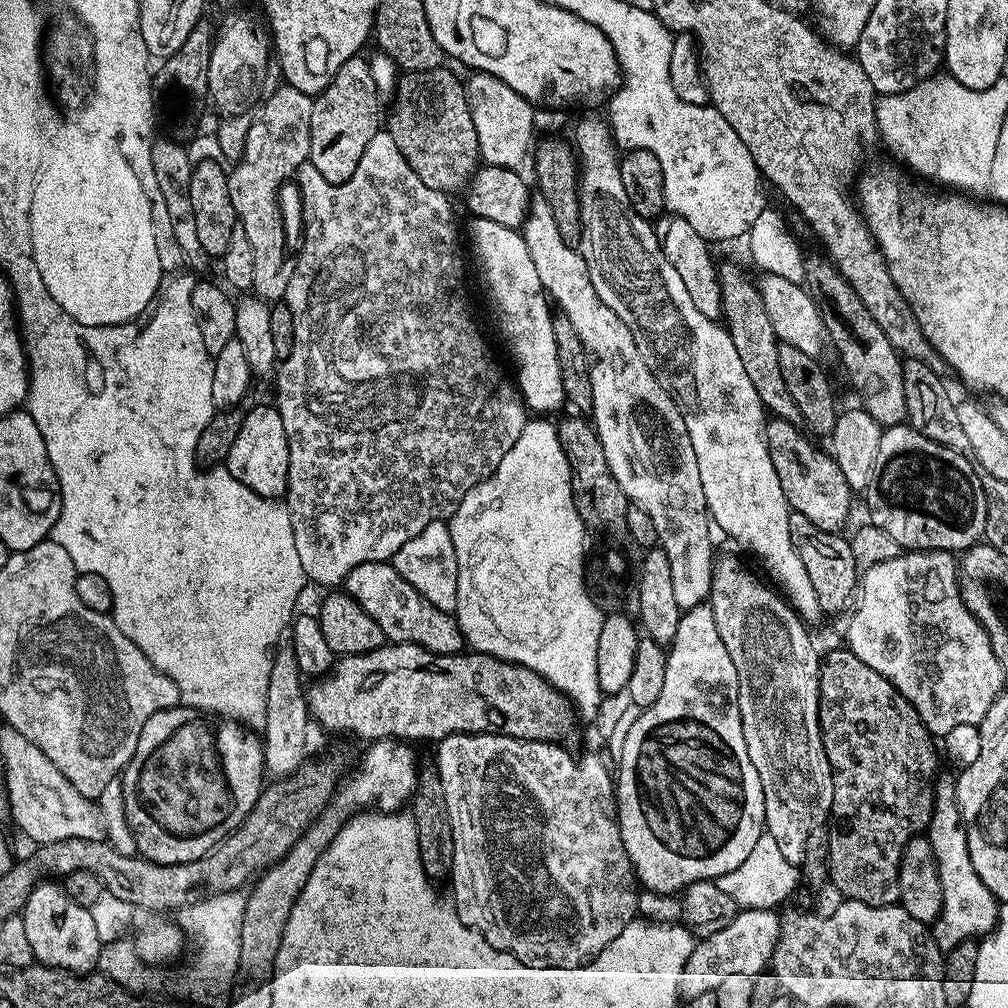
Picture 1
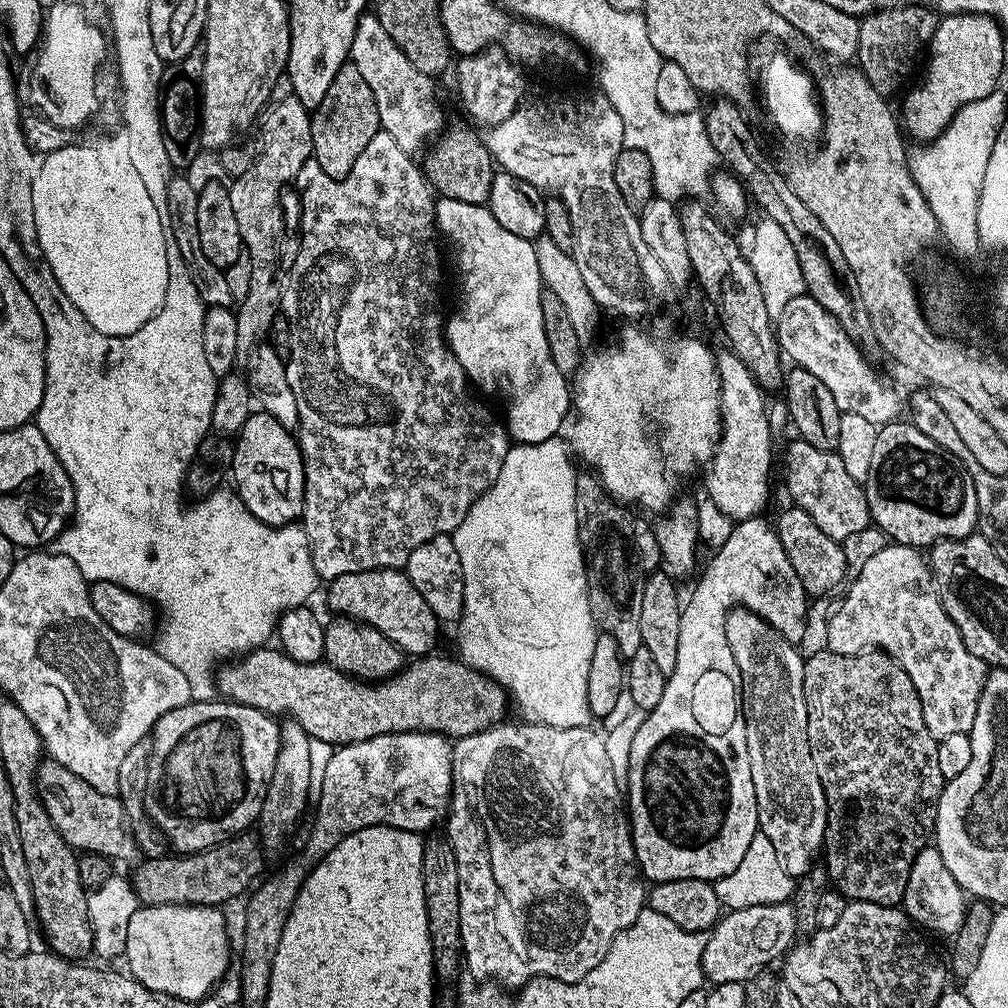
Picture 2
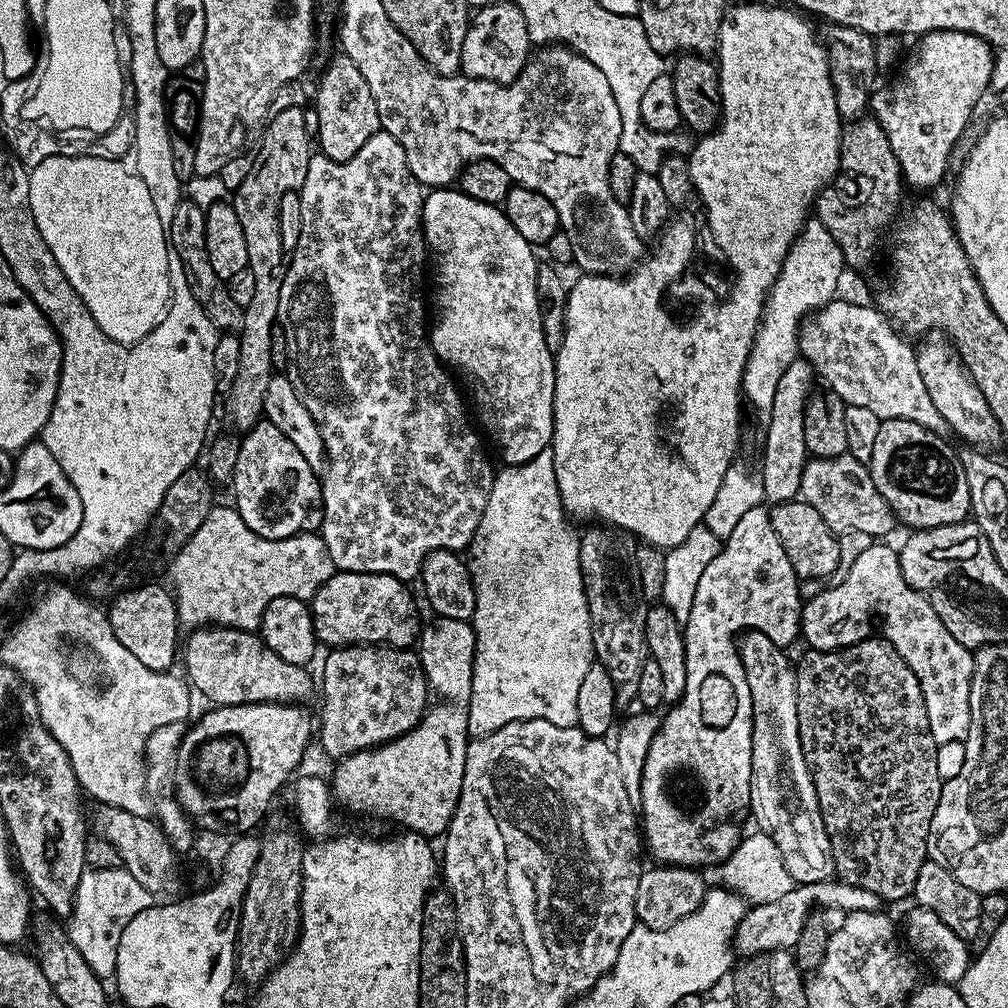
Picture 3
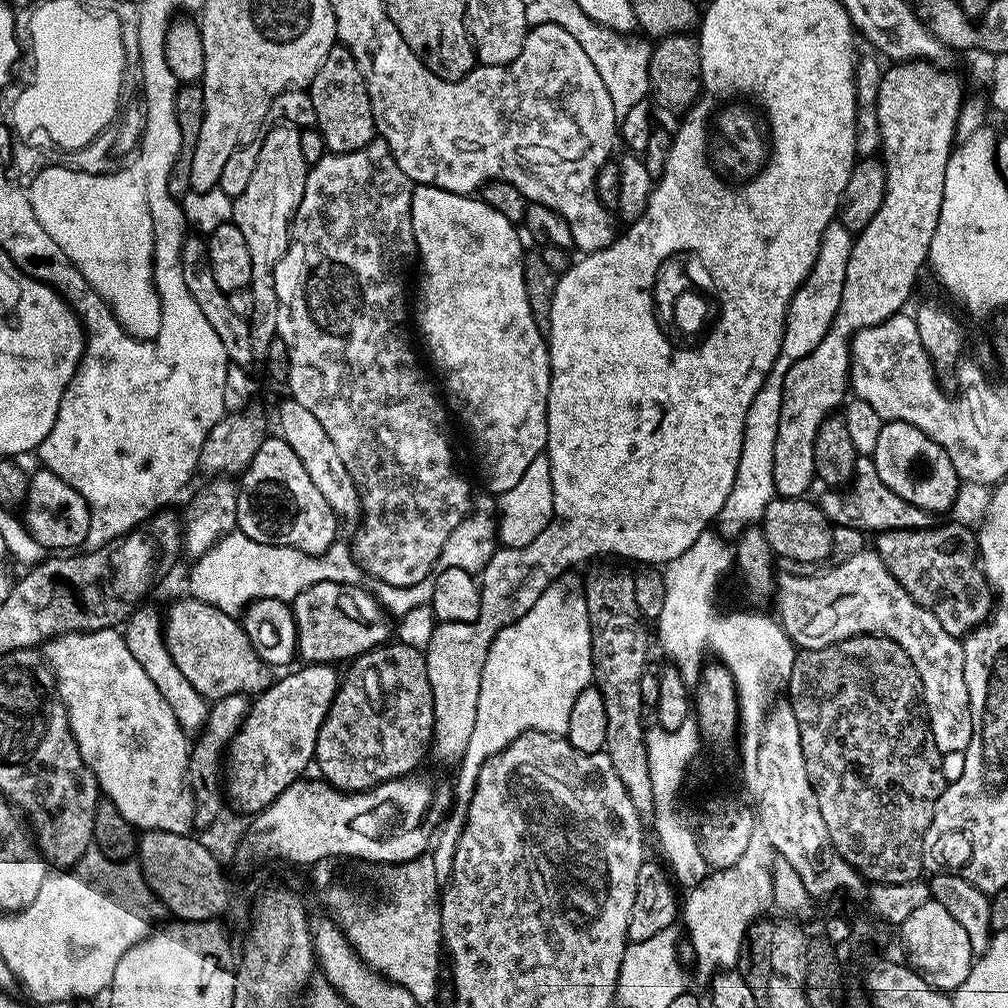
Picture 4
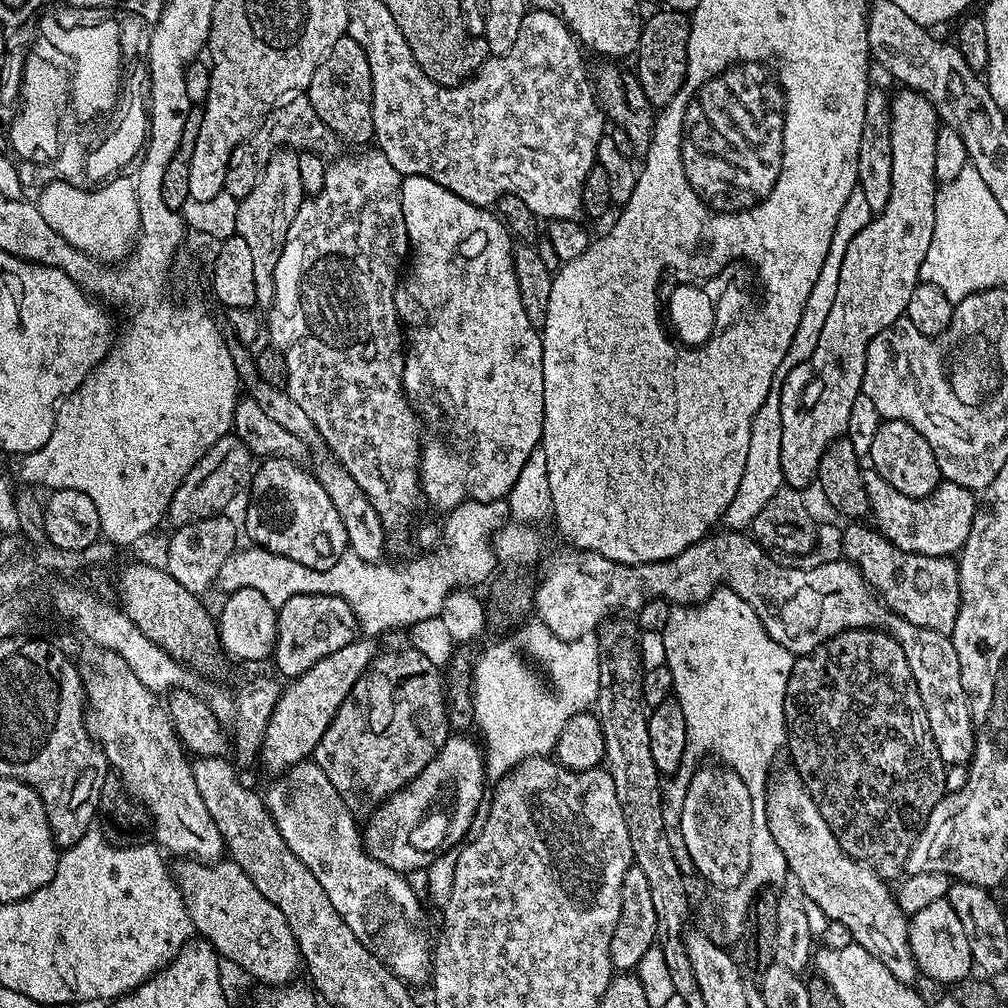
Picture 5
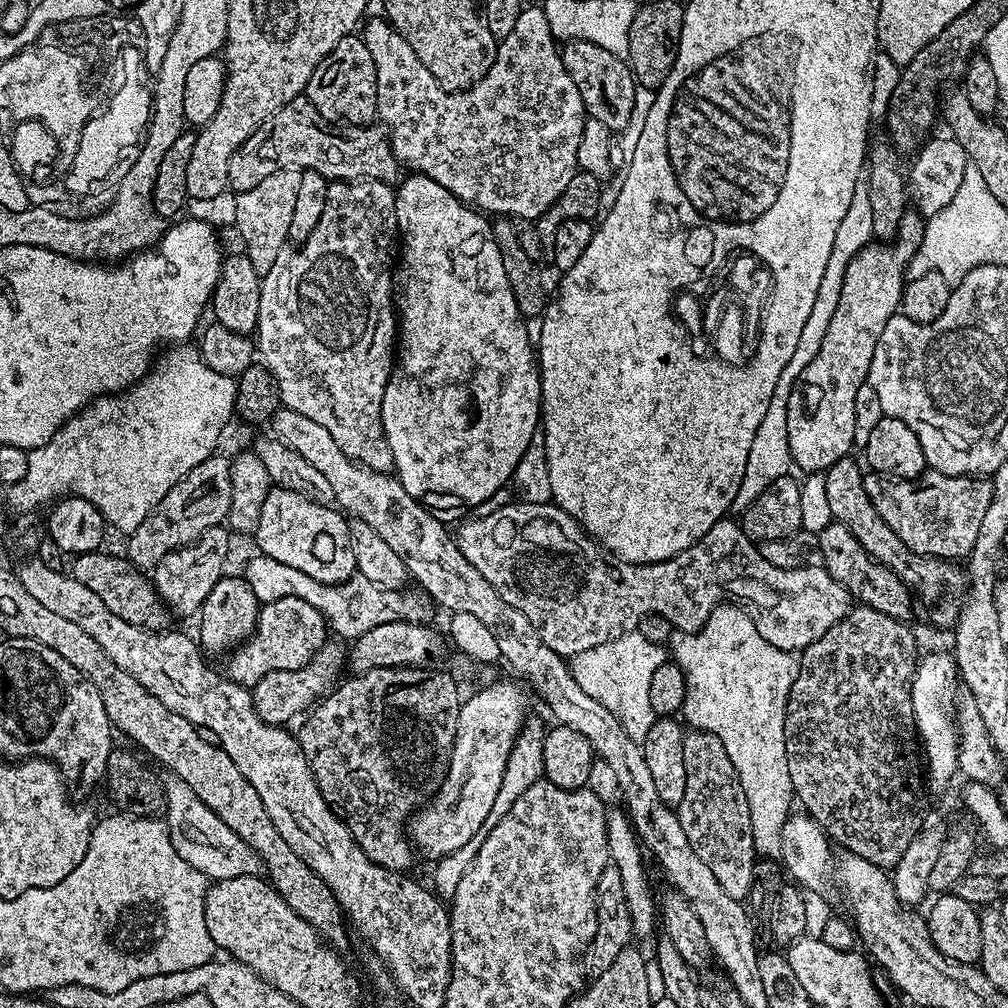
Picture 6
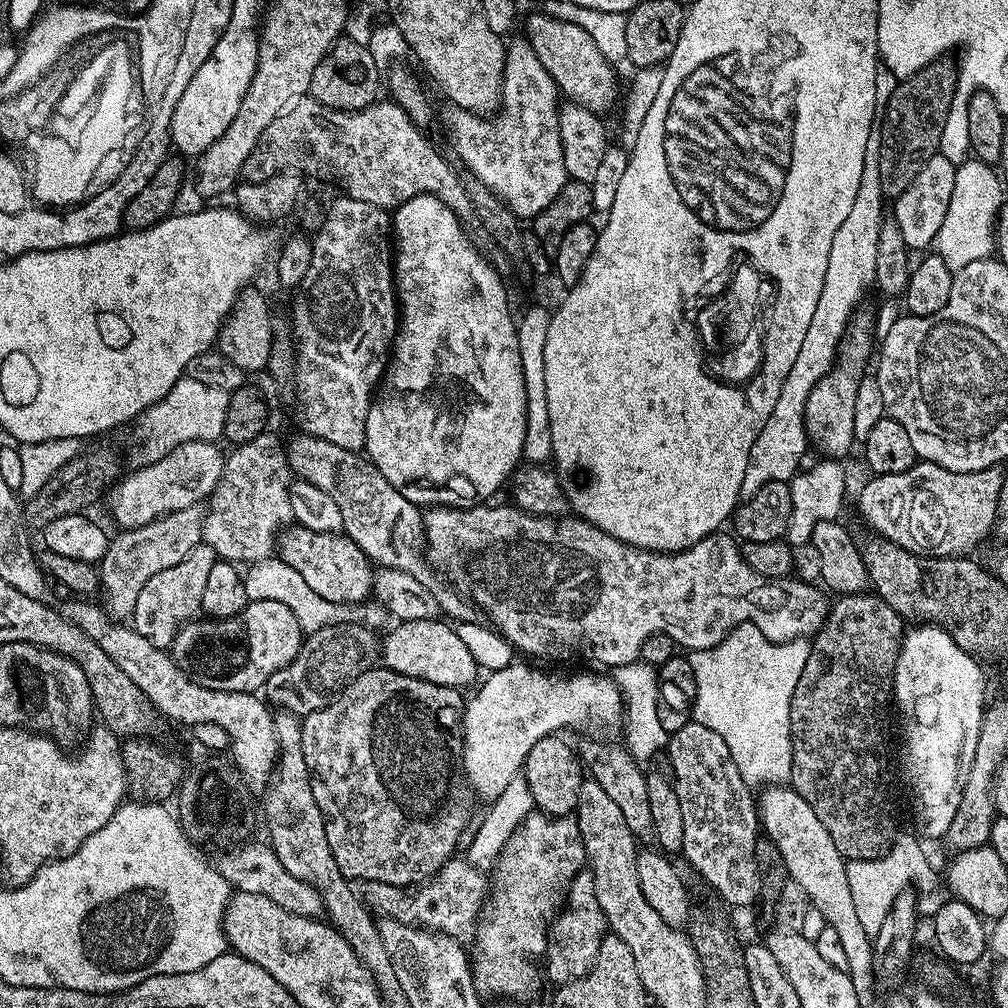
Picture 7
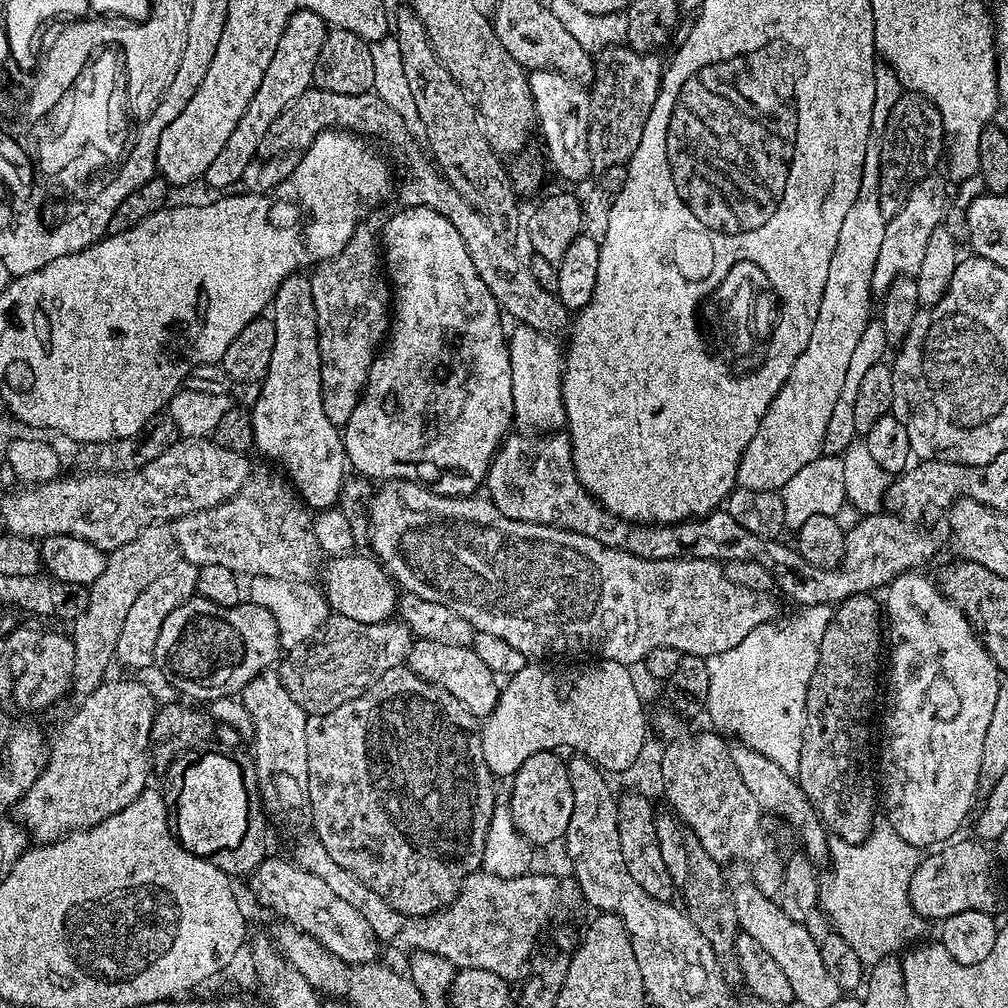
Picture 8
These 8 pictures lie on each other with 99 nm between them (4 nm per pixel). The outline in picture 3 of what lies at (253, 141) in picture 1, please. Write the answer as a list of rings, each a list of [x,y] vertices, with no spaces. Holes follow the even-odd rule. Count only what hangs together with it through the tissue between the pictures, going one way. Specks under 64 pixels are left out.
[[[303,107],[282,108],[276,117],[273,115],[267,121],[263,129],[264,141],[260,144],[260,153],[255,153],[253,169],[230,200],[233,210],[238,214],[238,222],[242,222],[242,234],[246,234],[248,271],[254,276],[254,298],[249,305],[243,307],[244,321],[238,330],[238,375],[226,394],[225,400],[228,401],[224,404],[224,412],[228,415],[229,422],[240,434],[249,432],[257,420],[263,417],[263,399],[266,398],[267,386],[274,375],[270,362],[270,334],[278,327],[281,281],[278,273],[286,256],[284,240],[280,237],[280,203],[287,192],[295,193],[302,186],[308,163],[314,154],[313,137],[308,136],[305,131]]]

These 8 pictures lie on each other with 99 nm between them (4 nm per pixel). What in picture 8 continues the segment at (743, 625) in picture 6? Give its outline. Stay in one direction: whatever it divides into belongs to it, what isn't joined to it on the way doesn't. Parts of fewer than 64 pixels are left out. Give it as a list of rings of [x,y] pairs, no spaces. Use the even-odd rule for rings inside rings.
[[[827,604],[797,607],[796,613],[785,624],[769,622],[759,624],[738,646],[726,650],[717,656],[707,657],[710,670],[710,694],[706,716],[709,716],[721,733],[733,732],[739,743],[764,754],[779,769],[795,777],[802,762],[802,734],[806,726],[806,694],[810,686],[810,678],[818,666],[818,654],[822,646],[822,634],[826,634],[826,626],[830,622],[833,609]]]

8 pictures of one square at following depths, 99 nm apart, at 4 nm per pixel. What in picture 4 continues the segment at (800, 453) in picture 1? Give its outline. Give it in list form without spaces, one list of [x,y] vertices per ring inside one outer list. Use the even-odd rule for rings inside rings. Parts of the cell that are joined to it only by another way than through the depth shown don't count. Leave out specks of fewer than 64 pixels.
[[[857,456],[856,474],[847,490],[828,490],[825,493],[824,497],[819,497],[818,503],[824,517],[833,525],[854,527],[865,534],[879,534],[894,530],[914,532],[927,529],[930,524],[929,512],[906,502],[906,498],[898,498],[898,494],[894,494],[894,490],[878,478],[878,470],[871,456]]]

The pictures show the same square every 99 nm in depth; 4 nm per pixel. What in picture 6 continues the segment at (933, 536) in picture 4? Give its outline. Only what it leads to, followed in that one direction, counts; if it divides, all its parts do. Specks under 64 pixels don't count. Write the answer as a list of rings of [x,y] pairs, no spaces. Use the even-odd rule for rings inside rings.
[[[829,522],[818,534],[820,550],[824,554],[822,566],[844,589],[853,601],[859,602],[865,608],[873,608],[882,614],[890,614],[890,618],[907,621],[908,615],[914,609],[914,597],[906,585],[897,578],[889,568],[884,568],[878,561],[866,554],[864,547],[846,530],[846,526]]]

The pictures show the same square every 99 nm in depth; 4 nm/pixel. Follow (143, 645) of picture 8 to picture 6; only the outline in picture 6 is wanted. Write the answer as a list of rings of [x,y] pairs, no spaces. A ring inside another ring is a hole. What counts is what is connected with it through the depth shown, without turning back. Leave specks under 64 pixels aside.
[[[227,527],[211,528],[193,544],[174,550],[166,554],[166,558],[157,562],[154,569],[156,592],[173,613],[176,611],[180,616],[192,617],[199,613],[200,607],[206,602],[206,594],[210,594],[210,590],[214,590],[220,577],[225,575],[224,563],[228,560],[228,536],[230,537],[230,532]]]

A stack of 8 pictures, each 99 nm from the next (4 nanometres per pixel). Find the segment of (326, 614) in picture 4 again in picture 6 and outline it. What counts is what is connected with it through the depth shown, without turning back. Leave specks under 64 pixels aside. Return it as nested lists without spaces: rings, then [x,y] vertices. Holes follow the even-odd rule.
[[[296,597],[278,598],[261,607],[256,629],[227,657],[226,675],[236,684],[251,686],[274,670],[298,670],[311,662],[329,636],[324,616],[310,602]]]

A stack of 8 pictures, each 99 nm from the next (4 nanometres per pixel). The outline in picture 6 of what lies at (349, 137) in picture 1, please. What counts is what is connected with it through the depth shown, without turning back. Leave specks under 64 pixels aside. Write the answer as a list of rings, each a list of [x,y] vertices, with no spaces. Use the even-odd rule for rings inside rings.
[[[359,35],[344,36],[342,42],[330,50],[314,74],[310,74],[306,95],[322,118],[334,124],[366,127],[377,123],[378,78],[374,70],[374,58],[370,58],[370,50],[366,50]]]

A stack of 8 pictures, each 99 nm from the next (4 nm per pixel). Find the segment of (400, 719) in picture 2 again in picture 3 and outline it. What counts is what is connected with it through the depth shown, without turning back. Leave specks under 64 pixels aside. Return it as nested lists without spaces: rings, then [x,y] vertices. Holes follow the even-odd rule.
[[[213,625],[201,626],[188,635],[188,649],[182,652],[187,681],[215,707],[264,703],[304,704],[314,692],[314,682],[308,672],[310,670],[279,658],[253,631]]]

